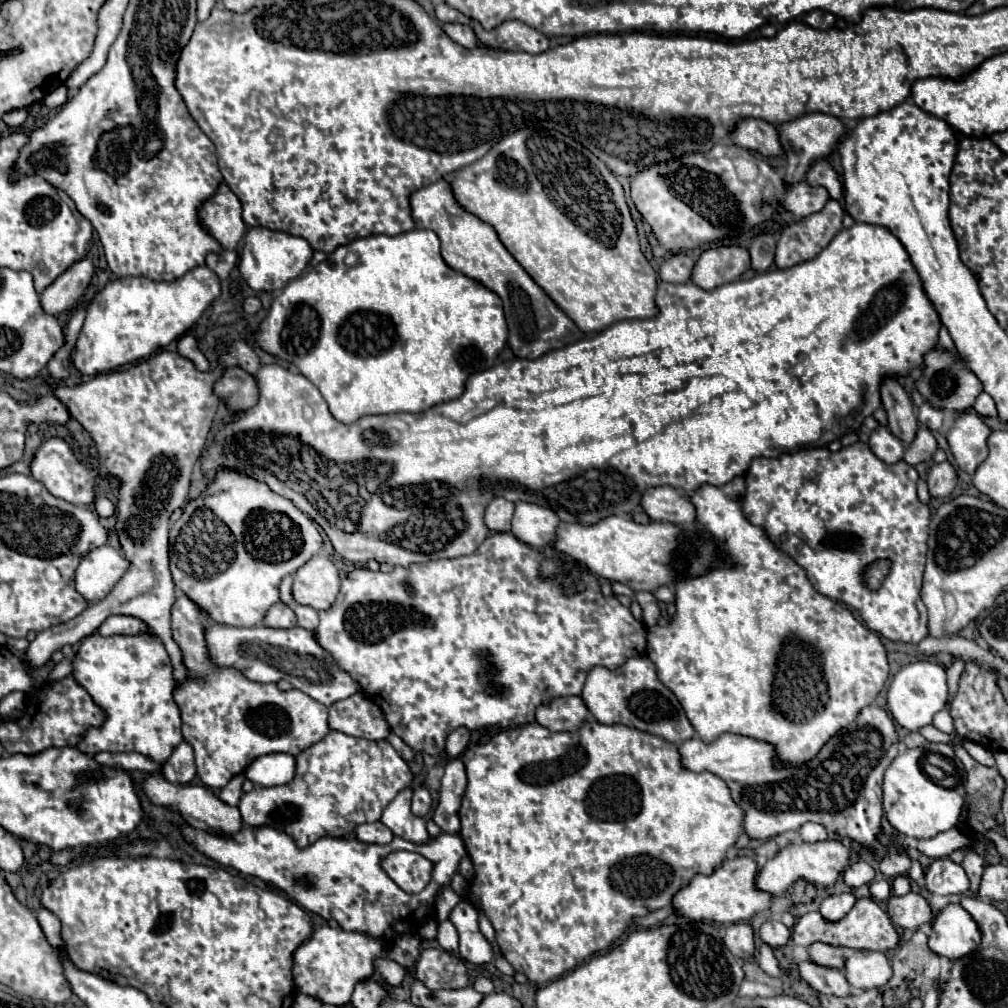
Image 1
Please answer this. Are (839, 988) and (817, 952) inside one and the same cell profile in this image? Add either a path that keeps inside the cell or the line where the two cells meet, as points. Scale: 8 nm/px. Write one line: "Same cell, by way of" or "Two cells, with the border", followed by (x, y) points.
Two cells, with the border (807, 960), (810, 961), (810, 963), (814, 963), (814, 965), (819, 965), (820, 967), (843, 970)

